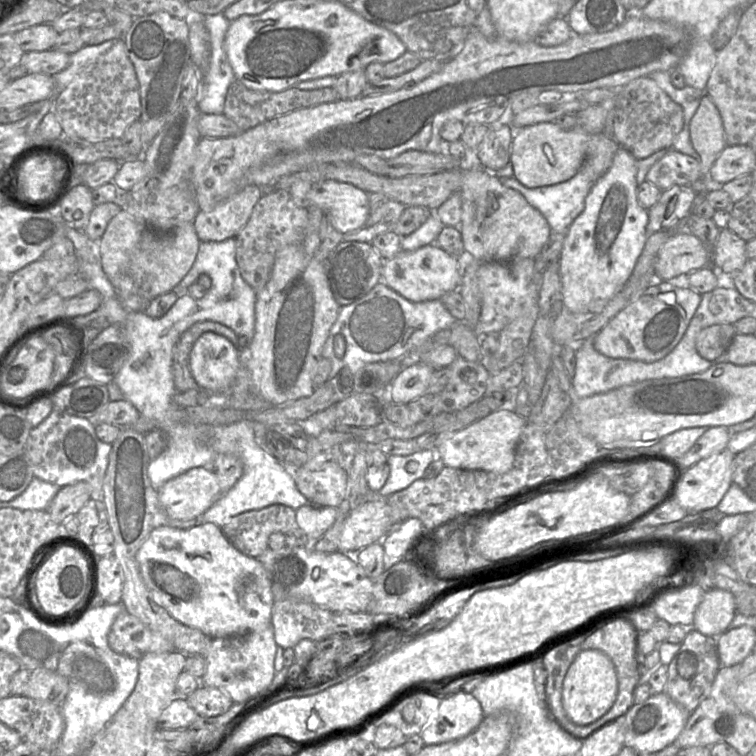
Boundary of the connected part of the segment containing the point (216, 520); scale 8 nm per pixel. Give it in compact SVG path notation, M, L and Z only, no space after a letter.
M64 222L63 230L64 230L64 236L69 238L71 240L71 242L73 242L74 247L75 247L75 254L76 254L76 256L78 258L78 262L79 262L79 271L77 273L80 273L87 280L88 284L89 284L89 288L95 289L101 294L102 303L101 303L100 307L98 308L98 310L101 310L102 314L107 318L107 320L109 321L110 324L119 325L124 330L125 335L126 335L126 338L127 338L127 341L129 344L129 354L128 354L127 359L125 360L122 367L120 368L120 370L118 371L118 373L116 374L116 376L114 377L113 380L115 381L115 383L120 388L120 390L123 394L123 398L135 406L135 408L140 413L141 417L144 418L145 420L154 421L157 425L157 428L160 430L163 430L168 436L168 445L167 445L166 449L158 457L150 460L150 463L148 466L148 478L149 478L150 483L153 486L153 488L158 490L168 480L188 471L189 469L195 468L195 467L206 467L206 468L211 469L211 464L217 455L219 455L219 454L231 454L231 455L238 457L241 460L241 462L243 464L243 475L228 492L221 495L221 497L200 517L201 522L199 522L198 524L213 523L213 524L215 524L221 528L230 518L232 518L233 516L236 516L240 513L243 513L245 511L262 509L262 508L265 508L265 507L273 505L273 504L283 504L283 505L289 506L289 507L293 508L294 510L296 510L299 507L308 504L309 501L299 491L299 489L297 488L296 483L295 483L294 479L291 477L291 475L288 474L284 470L284 468L281 466L279 461L273 455L271 455L262 446L260 446L258 444L258 442L256 441L255 433L254 433L251 422L249 422L248 420L242 420L240 422L232 423L229 425L209 425L209 424L201 424L201 423L191 423L186 419L185 408L177 407L172 403L172 397L173 397L174 393L176 392L176 388L174 386L173 375L172 375L172 363L174 360L175 348L176 348L176 345L177 345L180 337L193 324L195 324L197 322L202 322L202 321L215 321L215 322L218 322L218 323L221 323L221 324L227 326L228 328L233 330L235 332L235 334L238 336L238 338L239 338L239 349L242 349L242 347L247 348L250 344L252 337L253 337L254 327L255 327L256 292L242 278L242 276L240 274L240 271L239 271L239 268L238 268L238 265L236 262L236 241L235 241L235 238L229 238L229 239L226 239L226 240L221 241L221 242L200 242L200 246L199 246L199 249L197 252L196 259L195 259L191 269L188 271L187 275L190 275L192 277L198 277L200 274L207 274L211 279L210 288L206 291L205 295L200 299L191 297L190 295L187 295L186 293L180 294L178 296L176 302L174 303L174 305L170 308L170 310L166 314L164 314L160 318L151 318L151 317L147 316L142 311L127 310L123 307L121 301L118 299L118 297L116 295L116 292L115 292L112 284L110 283L110 281L108 280L107 276L105 275L105 273L102 269L99 241L93 241L90 238L88 238L87 235L84 233L84 230L76 230L74 228L71 228L70 226L65 226L65 222Z

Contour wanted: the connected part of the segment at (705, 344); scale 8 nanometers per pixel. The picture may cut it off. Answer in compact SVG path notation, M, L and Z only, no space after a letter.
M715 324L703 329L696 338L696 350L709 361L723 358L736 334L732 324Z

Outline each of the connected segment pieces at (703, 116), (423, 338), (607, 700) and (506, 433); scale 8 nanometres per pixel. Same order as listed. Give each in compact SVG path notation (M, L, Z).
M707 95L700 98L699 106L690 120L689 136L699 155L701 177L708 178L710 168L726 147L726 142L719 111Z
M380 281L365 296L340 308L322 351L322 357L331 362L328 379L343 368L359 369L372 362L400 359L456 322L439 299L412 302Z
M584 650L576 656L565 675L563 707L573 723L586 726L601 718L611 709L617 693L617 673L612 660L600 650Z
M498 409L457 431L437 448L437 457L445 466L463 470L505 473L513 465L515 449L527 420L514 411Z

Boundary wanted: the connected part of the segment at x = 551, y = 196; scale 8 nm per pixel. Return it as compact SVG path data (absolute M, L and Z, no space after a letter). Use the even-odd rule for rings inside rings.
M509 162L504 168L494 172L505 187L521 193L528 203L536 208L547 220L552 233L565 233L578 217L585 207L585 198L592 187L592 181L588 177L588 170L586 171L585 165L581 166L579 171L569 180L549 186L542 186L538 188L528 188L521 184L516 178L513 177L513 167Z

